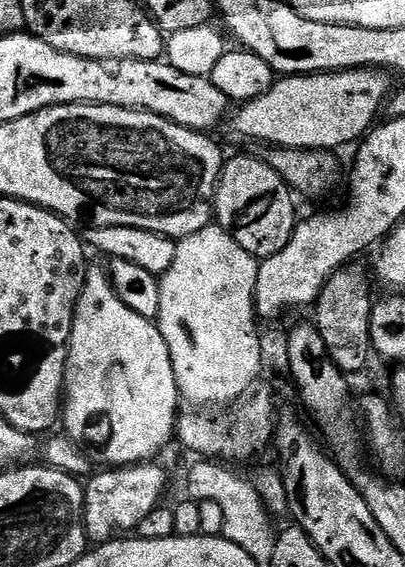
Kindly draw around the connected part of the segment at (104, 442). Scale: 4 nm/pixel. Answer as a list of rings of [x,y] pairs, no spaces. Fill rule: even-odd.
[[[94,267],[87,268],[86,287],[84,296],[80,298],[76,306],[76,320],[70,340],[68,350],[70,349],[70,361],[68,360],[68,409],[70,405],[70,430],[68,436],[71,441],[77,443],[83,450],[92,454],[95,462],[103,461],[106,467],[121,467],[124,465],[141,465],[149,462],[166,445],[166,441],[173,442],[176,437],[176,408],[174,409],[174,397],[176,401],[176,386],[174,384],[174,372],[172,371],[172,359],[166,352],[166,344],[162,338],[162,333],[158,330],[157,324],[153,320],[144,319],[132,311],[116,295],[112,295],[112,286],[110,278],[105,272],[102,273]]]

